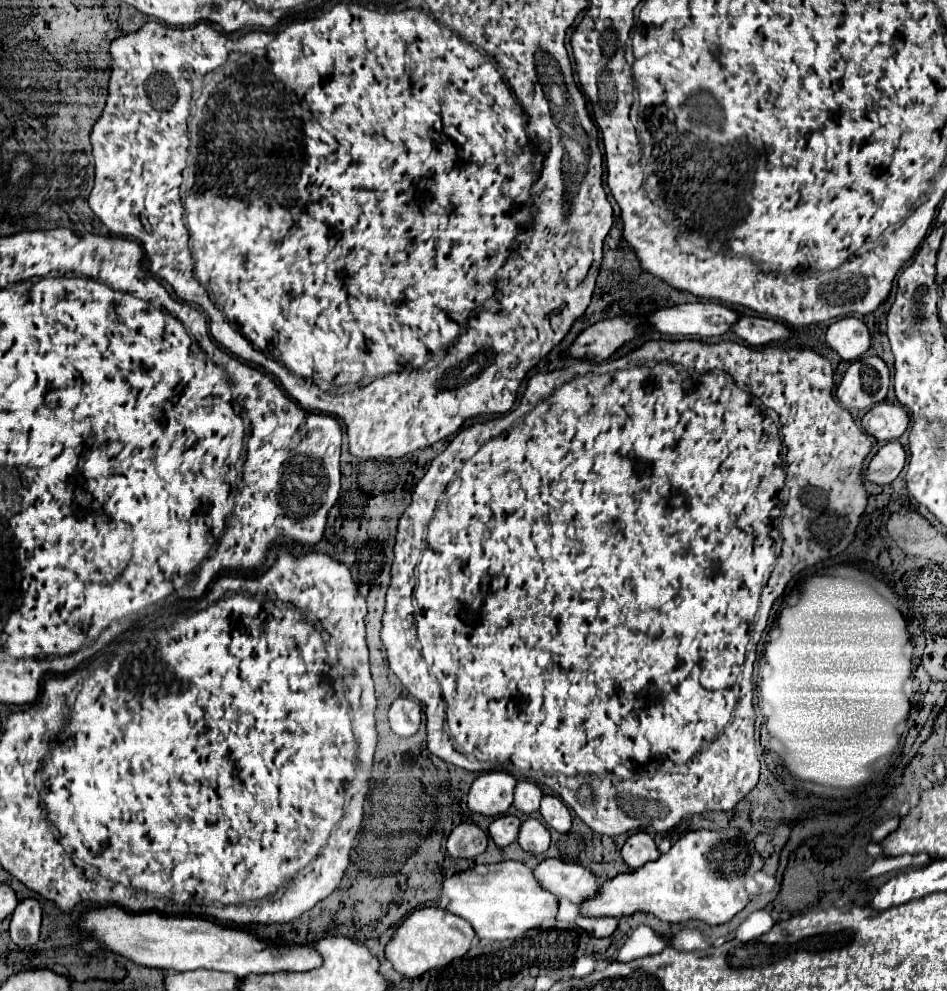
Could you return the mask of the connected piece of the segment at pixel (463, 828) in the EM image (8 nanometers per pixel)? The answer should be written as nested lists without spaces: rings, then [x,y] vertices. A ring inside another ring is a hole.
[[[458,824],[448,836],[448,854],[454,858],[474,858],[486,850],[488,836],[476,824]]]

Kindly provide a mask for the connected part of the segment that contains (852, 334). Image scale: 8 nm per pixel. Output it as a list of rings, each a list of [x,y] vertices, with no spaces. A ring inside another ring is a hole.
[[[840,318],[830,324],[826,342],[840,354],[842,360],[856,360],[870,348],[870,332],[858,318]]]

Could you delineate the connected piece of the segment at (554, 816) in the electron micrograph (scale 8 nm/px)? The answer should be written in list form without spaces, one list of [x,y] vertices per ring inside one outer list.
[[[544,796],[540,802],[540,814],[548,826],[558,832],[568,832],[572,826],[572,816],[568,808],[556,796]]]

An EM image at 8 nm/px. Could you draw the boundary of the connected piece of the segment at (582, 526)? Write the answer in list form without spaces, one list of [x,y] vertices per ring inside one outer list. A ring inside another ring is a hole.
[[[684,340],[684,342],[646,342],[646,344],[642,344],[642,346],[640,346],[640,348],[636,348],[636,350],[632,350],[632,352],[630,352],[630,354],[628,354],[628,356],[626,356],[626,358],[620,358],[620,360],[612,360],[612,362],[606,362],[606,364],[600,364],[600,366],[592,366],[592,364],[588,364],[588,362],[584,362],[584,364],[576,364],[576,366],[570,366],[570,368],[564,368],[564,370],[556,370],[556,372],[552,372],[552,374],[538,374],[538,376],[534,376],[534,378],[532,378],[532,380],[530,380],[530,386],[532,386],[532,388],[530,388],[530,390],[524,390],[524,394],[522,394],[522,398],[520,398],[520,402],[518,402],[518,404],[516,404],[516,408],[514,408],[514,410],[510,410],[510,412],[508,412],[508,414],[502,414],[502,416],[494,416],[494,418],[490,418],[490,420],[486,420],[486,422],[474,422],[474,424],[470,424],[470,426],[466,426],[466,428],[464,428],[464,430],[462,430],[462,432],[458,432],[458,434],[456,434],[456,436],[454,436],[454,440],[452,440],[452,442],[450,442],[450,444],[448,444],[448,448],[446,448],[446,450],[444,450],[444,452],[442,452],[442,454],[440,454],[440,456],[436,456],[436,458],[434,458],[434,460],[432,460],[432,464],[430,464],[430,468],[428,468],[428,472],[426,472],[426,474],[424,474],[424,478],[422,478],[422,480],[420,480],[420,482],[418,482],[418,484],[416,484],[416,488],[414,488],[414,494],[412,494],[412,504],[410,504],[410,506],[408,506],[408,508],[406,508],[406,510],[404,510],[404,514],[402,514],[402,518],[400,518],[400,522],[398,522],[398,534],[396,534],[396,544],[394,544],[394,564],[392,564],[392,572],[390,572],[390,574],[392,574],[392,582],[390,582],[390,588],[388,588],[388,594],[386,594],[386,608],[384,608],[384,616],[382,616],[382,642],[384,642],[384,646],[386,646],[386,656],[388,656],[388,662],[390,662],[390,668],[392,668],[392,672],[394,672],[394,674],[396,674],[396,676],[398,676],[398,678],[400,678],[400,682],[402,682],[402,684],[404,684],[404,688],[406,688],[406,690],[408,690],[408,692],[410,692],[410,694],[412,694],[412,696],[414,696],[414,698],[416,698],[416,700],[420,700],[420,702],[422,702],[422,704],[424,704],[424,706],[426,706],[426,730],[428,730],[428,750],[430,750],[430,752],[432,752],[432,754],[434,754],[434,756],[438,756],[438,758],[442,758],[442,760],[444,760],[444,762],[450,762],[450,764],[454,764],[454,766],[460,766],[460,768],[464,768],[464,770],[472,770],[472,772],[479,772],[479,773],[480,773],[480,772],[487,772],[487,771],[491,771],[491,770],[504,770],[504,772],[508,772],[508,774],[514,774],[514,776],[520,776],[520,778],[526,778],[526,780],[534,780],[534,782],[538,782],[538,784],[540,784],[540,786],[546,786],[546,788],[550,788],[550,790],[552,790],[552,792],[556,792],[556,794],[558,794],[558,796],[560,796],[560,800],[562,800],[562,802],[564,802],[564,804],[566,804],[566,806],[568,806],[568,808],[572,808],[572,810],[574,810],[574,812],[576,812],[576,816],[578,816],[578,818],[580,818],[580,820],[582,820],[582,822],[584,822],[584,824],[586,824],[586,826],[590,826],[590,828],[592,828],[592,830],[594,830],[594,832],[598,832],[598,834],[604,834],[604,836],[618,836],[618,834],[624,834],[624,832],[630,832],[630,830],[654,830],[654,832],[666,832],[666,830],[670,830],[670,828],[672,828],[672,826],[676,826],[676,824],[678,824],[678,822],[680,822],[680,818],[682,818],[682,816],[688,816],[688,814],[702,814],[702,812],[712,812],[712,810],[732,810],[732,808],[734,808],[734,806],[736,806],[736,804],[738,804],[738,800],[742,800],[742,798],[744,798],[744,796],[746,796],[746,794],[748,794],[748,792],[750,792],[750,790],[752,790],[752,788],[754,788],[754,786],[756,786],[756,784],[758,784],[758,778],[760,778],[760,760],[758,760],[758,754],[756,754],[756,740],[754,740],[754,720],[756,720],[756,714],[754,714],[754,708],[752,708],[752,705],[753,705],[753,682],[752,682],[752,673],[753,673],[753,665],[754,665],[754,662],[755,662],[755,661],[756,661],[756,658],[757,658],[757,654],[756,654],[756,647],[757,647],[757,644],[758,644],[758,642],[759,642],[759,641],[760,641],[760,639],[761,639],[761,635],[762,635],[762,633],[763,633],[763,631],[764,631],[764,628],[766,628],[766,620],[768,620],[768,612],[770,612],[770,606],[772,606],[772,604],[774,604],[774,600],[776,600],[776,598],[778,598],[778,596],[780,596],[780,594],[782,594],[782,592],[784,592],[784,588],[786,588],[786,584],[788,584],[788,582],[790,582],[790,578],[792,578],[792,576],[794,576],[794,574],[798,574],[798,572],[800,572],[800,570],[802,570],[802,568],[806,568],[806,566],[812,566],[812,564],[816,564],[816,562],[818,562],[818,560],[824,560],[824,558],[826,558],[826,556],[832,556],[832,554],[840,554],[840,552],[842,552],[842,550],[844,550],[844,548],[846,548],[846,546],[848,546],[848,544],[850,544],[850,542],[852,542],[852,538],[854,538],[854,532],[856,532],[856,526],[858,526],[858,522],[860,522],[860,516],[862,516],[862,512],[864,512],[864,508],[866,508],[866,490],[864,490],[864,486],[862,486],[862,480],[860,480],[860,478],[862,478],[862,474],[860,474],[860,472],[862,472],[862,466],[864,466],[864,458],[866,458],[866,454],[868,454],[868,452],[870,452],[870,448],[872,448],[872,442],[870,442],[870,438],[868,438],[868,434],[866,434],[866,432],[864,432],[864,430],[862,430],[862,428],[860,428],[860,426],[856,426],[856,422],[854,422],[854,418],[852,418],[852,416],[850,416],[850,412],[848,412],[848,410],[846,410],[846,408],[844,408],[844,406],[842,406],[842,404],[838,404],[838,400],[836,400],[836,398],[834,398],[834,396],[832,396],[832,388],[834,388],[834,378],[832,378],[832,374],[834,374],[834,372],[832,372],[832,366],[830,366],[830,362],[828,362],[828,360],[826,360],[826,358],[824,358],[824,356],[820,356],[820,354],[816,354],[816,352],[814,352],[814,350],[810,350],[810,348],[782,348],[782,346],[760,346],[760,348],[754,348],[754,346],[746,346],[746,344],[738,344],[738,342],[718,342],[718,344],[704,344],[704,342],[692,342],[692,340]],[[690,344],[698,344],[698,346],[694,346],[694,360],[696,360],[696,362],[694,362],[694,364],[696,364],[696,368],[698,368],[698,364],[702,364],[702,366],[704,366],[704,364],[706,364],[706,368],[702,368],[702,370],[712,370],[712,372],[698,372],[698,370],[692,370],[692,368],[680,368],[680,366],[682,366],[682,360],[680,360],[680,356],[682,356],[682,354],[684,354],[684,352],[688,352],[688,348],[686,348],[686,346],[690,346]],[[638,356],[640,356],[640,360],[644,360],[644,364],[642,364],[642,362],[640,362],[640,364],[626,364],[626,360],[636,360],[636,358],[638,358]],[[732,380],[734,380],[734,382],[736,382],[736,384],[738,384],[738,386],[742,386],[742,388],[744,388],[744,390],[748,390],[748,392],[752,392],[752,394],[754,394],[754,396],[756,396],[756,398],[760,398],[760,400],[762,400],[762,404],[766,404],[766,406],[768,406],[768,408],[774,408],[774,410],[776,410],[776,412],[778,412],[778,416],[780,416],[780,422],[782,422],[782,436],[784,436],[784,444],[786,444],[786,448],[788,448],[788,454],[784,454],[784,450],[786,450],[786,448],[784,448],[784,444],[782,444],[782,436],[780,436],[780,430],[778,430],[778,422],[776,422],[776,418],[774,418],[774,414],[772,414],[772,412],[770,412],[770,410],[768,410],[768,408],[766,408],[766,406],[762,406],[762,404],[760,404],[760,400],[756,400],[756,398],[754,398],[754,396],[752,396],[752,394],[748,394],[748,392],[744,392],[744,390],[742,390],[742,388],[736,388],[736,384],[734,384],[734,382],[732,382]],[[676,396],[680,396],[680,412],[676,412],[676,404],[672,404],[672,400],[676,400]],[[784,478],[786,478],[786,488],[788,488],[788,502],[786,502],[786,504],[784,504],[784,500],[782,500],[782,498],[780,498],[780,490],[782,490],[782,486],[784,486]],[[780,516],[782,516],[782,536],[784,536],[784,544],[782,544],[782,548],[781,548],[781,549],[780,549],[780,550],[779,550],[779,549],[778,549],[778,548],[776,548],[776,542],[778,542],[778,540],[780,540],[780,530],[778,530],[778,518],[780,518]],[[684,764],[689,764],[689,765],[688,765],[688,766],[687,766],[687,765],[686,765],[686,767],[688,767],[688,768],[690,768],[690,770],[680,770],[680,766],[684,766]]]

